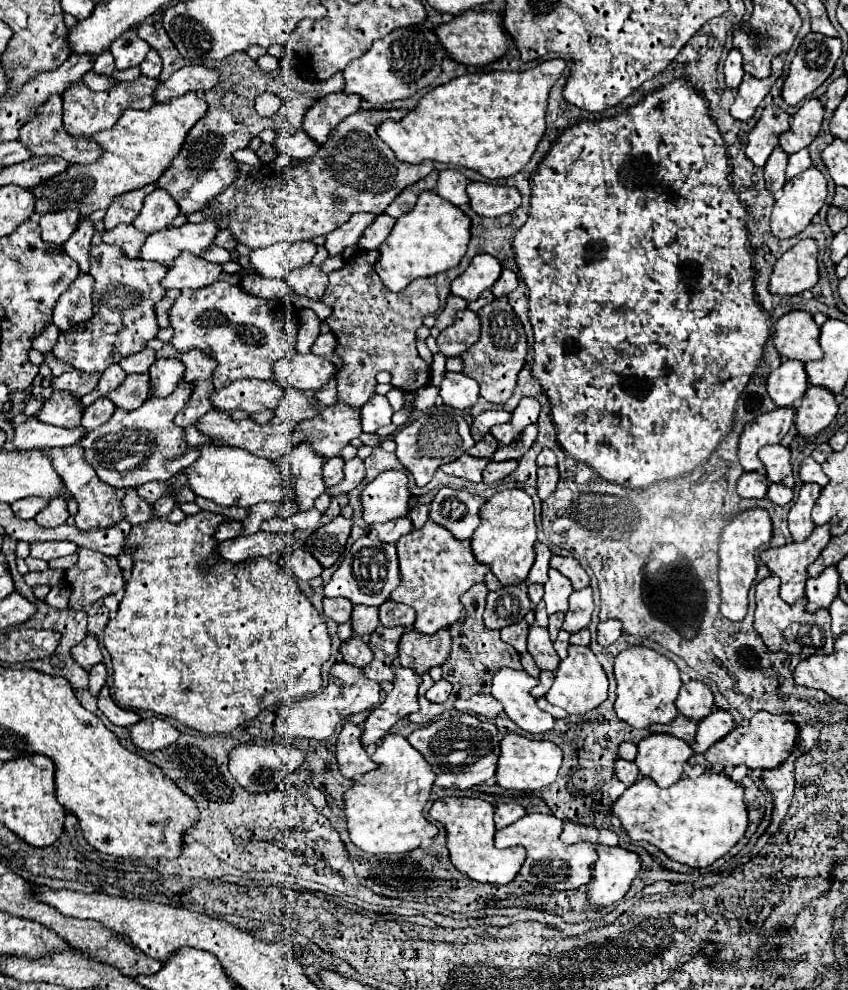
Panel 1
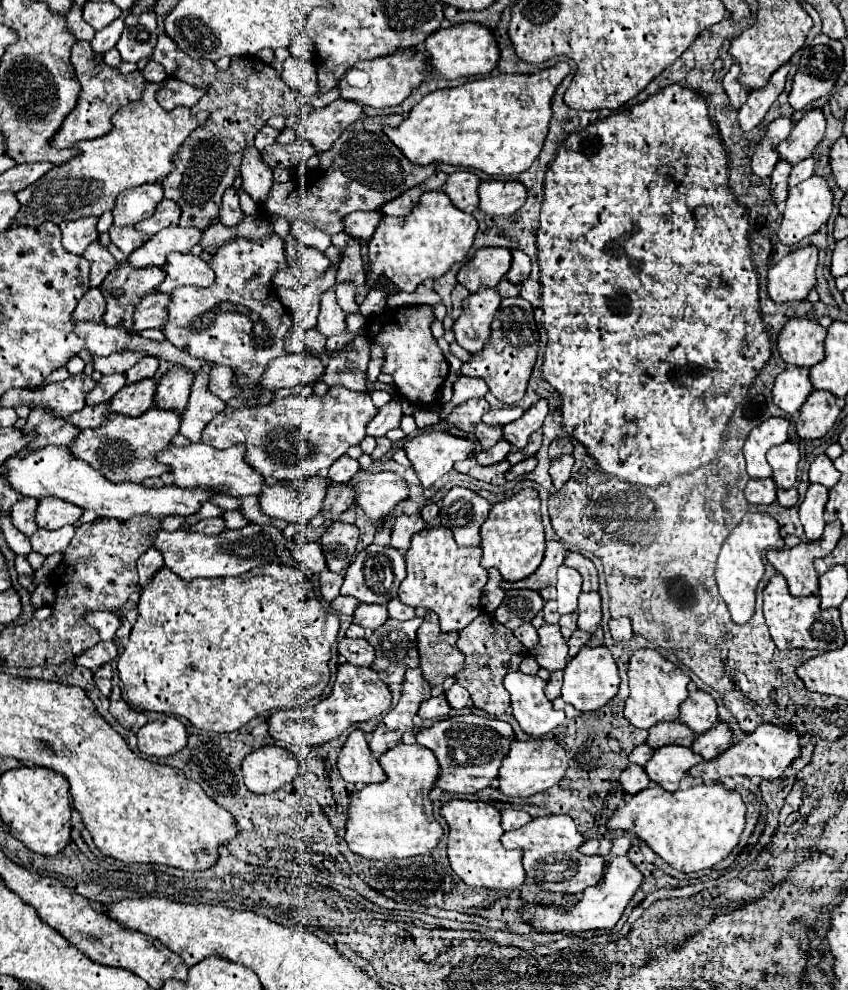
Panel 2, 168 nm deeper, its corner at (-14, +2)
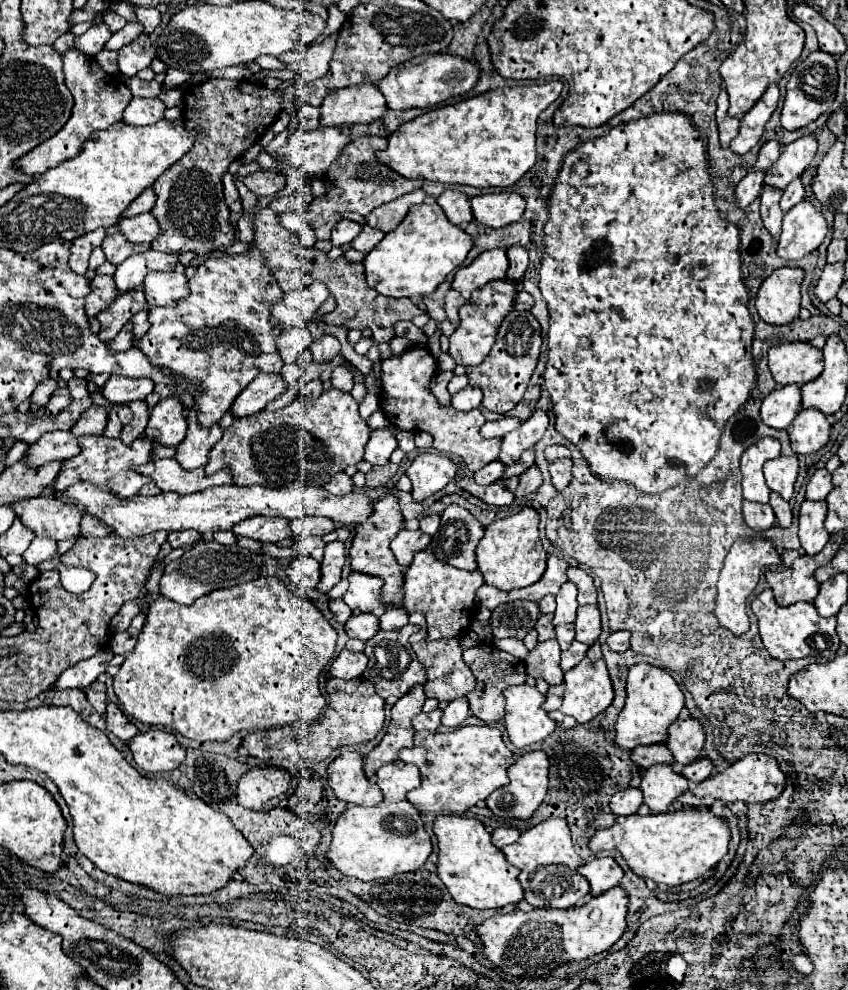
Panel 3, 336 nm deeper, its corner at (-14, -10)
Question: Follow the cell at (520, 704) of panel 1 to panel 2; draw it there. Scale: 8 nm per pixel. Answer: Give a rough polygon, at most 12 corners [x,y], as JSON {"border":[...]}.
{"border":[[520,670],[504,676],[512,716],[532,738],[566,718],[544,696],[546,682]]}

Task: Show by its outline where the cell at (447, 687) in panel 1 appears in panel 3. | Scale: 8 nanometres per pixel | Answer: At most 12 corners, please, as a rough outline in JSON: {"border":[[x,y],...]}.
{"border":[[468,700],[446,706],[442,724],[458,728],[468,718]]}

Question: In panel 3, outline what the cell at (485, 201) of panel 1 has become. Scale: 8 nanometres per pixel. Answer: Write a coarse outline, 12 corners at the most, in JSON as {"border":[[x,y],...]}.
{"border":[[516,192],[474,196],[476,222],[502,228],[518,222],[526,206]]}

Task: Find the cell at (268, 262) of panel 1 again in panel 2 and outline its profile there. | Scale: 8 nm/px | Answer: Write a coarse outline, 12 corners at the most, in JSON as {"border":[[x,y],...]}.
{"border":[[304,248],[298,262],[274,274],[272,284],[302,288],[328,270],[320,250]]}

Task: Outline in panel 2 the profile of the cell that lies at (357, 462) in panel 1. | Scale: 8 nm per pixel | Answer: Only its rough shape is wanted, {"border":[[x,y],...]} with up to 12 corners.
{"border":[[328,488],[322,514],[342,514],[354,504],[354,490]]}

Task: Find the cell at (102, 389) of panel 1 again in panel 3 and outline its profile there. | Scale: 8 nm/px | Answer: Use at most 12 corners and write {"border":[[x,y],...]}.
{"border":[[104,406],[82,412],[72,432],[102,434],[108,412]]}

